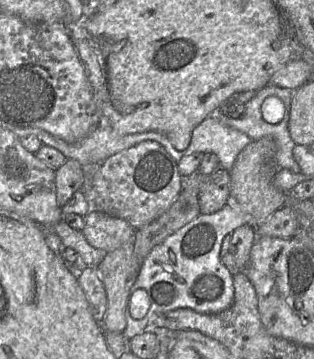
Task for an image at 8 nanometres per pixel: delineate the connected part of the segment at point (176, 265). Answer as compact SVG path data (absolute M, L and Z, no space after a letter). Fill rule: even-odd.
M225 205L213 214L199 215L191 222L155 246L143 260L132 291L146 291L150 307L141 319L133 318L126 309L124 336L130 340L151 330L156 317L176 309L191 309L198 313L215 314L231 306L234 297L233 276L223 265L220 250L224 237L239 226L251 225L252 216L241 209Z

